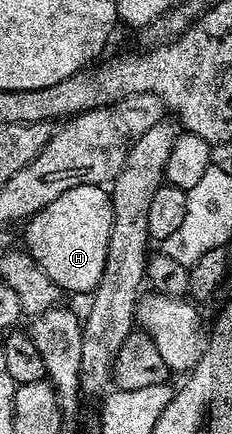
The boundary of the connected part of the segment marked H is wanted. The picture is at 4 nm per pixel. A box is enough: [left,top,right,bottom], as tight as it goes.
[24,185,113,294]

